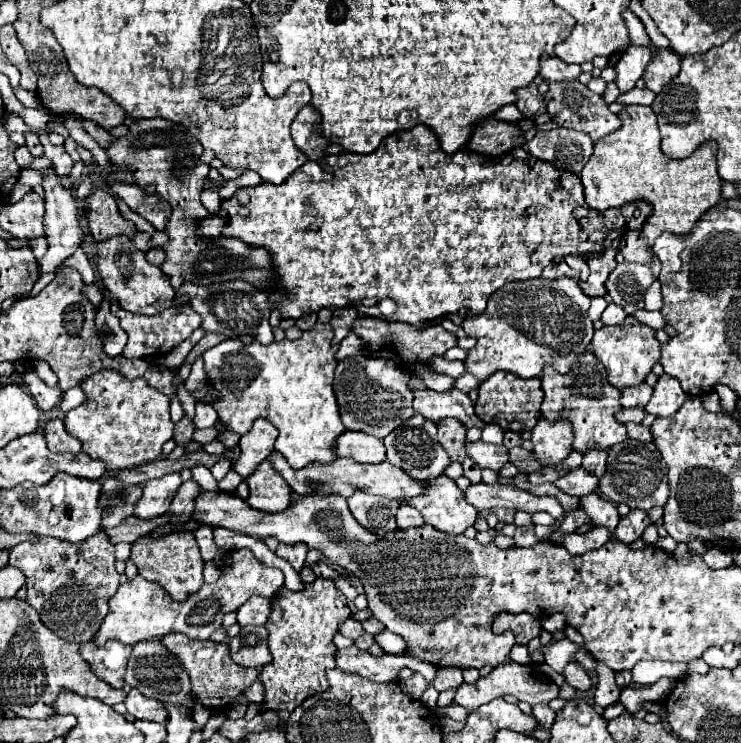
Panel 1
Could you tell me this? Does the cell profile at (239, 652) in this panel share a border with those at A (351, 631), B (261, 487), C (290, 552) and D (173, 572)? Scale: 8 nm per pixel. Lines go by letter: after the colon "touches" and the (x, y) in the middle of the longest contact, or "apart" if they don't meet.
A: apart
B: apart
C: apart
D: apart

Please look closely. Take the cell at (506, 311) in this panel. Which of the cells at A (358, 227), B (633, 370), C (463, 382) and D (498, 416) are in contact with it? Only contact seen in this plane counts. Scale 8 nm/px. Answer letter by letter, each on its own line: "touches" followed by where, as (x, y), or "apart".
A: touches (500, 288)
B: touches (592, 337)
C: touches (472, 375)
D: touches (509, 372)

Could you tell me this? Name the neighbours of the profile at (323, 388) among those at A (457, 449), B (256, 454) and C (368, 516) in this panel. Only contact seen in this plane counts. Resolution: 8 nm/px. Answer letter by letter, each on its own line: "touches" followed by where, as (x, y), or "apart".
A: apart
B: touches (270, 423)
C: apart

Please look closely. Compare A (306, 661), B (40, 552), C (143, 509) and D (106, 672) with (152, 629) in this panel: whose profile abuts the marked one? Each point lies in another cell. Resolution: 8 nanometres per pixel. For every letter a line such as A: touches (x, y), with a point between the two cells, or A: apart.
A: touches (275, 592)
B: touches (107, 611)
C: apart
D: touches (112, 639)

